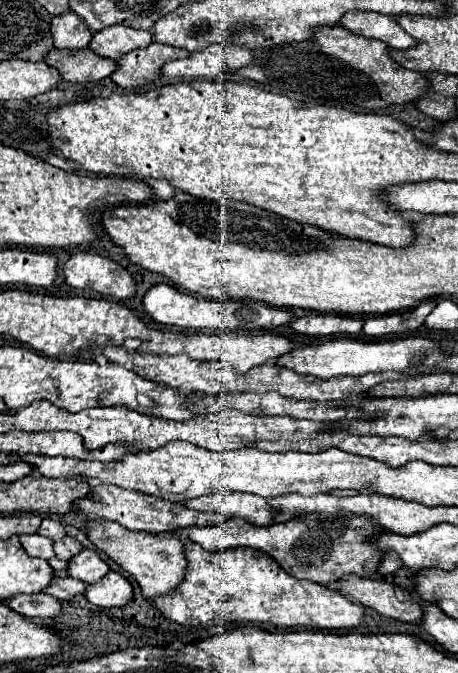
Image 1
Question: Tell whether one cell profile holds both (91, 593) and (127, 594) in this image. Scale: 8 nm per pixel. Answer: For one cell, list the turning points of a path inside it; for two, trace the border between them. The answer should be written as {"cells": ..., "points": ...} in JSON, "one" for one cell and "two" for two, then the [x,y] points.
{"cells":"one","points":[[111,588]]}

